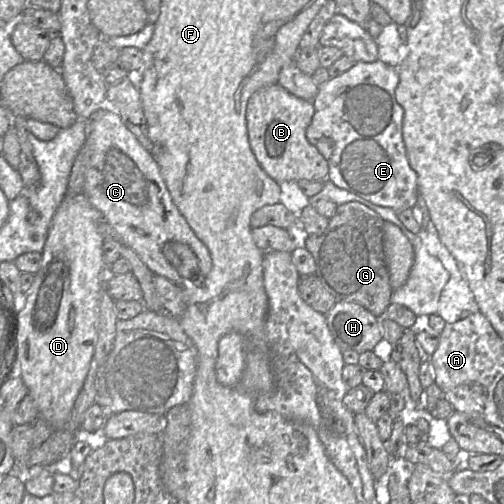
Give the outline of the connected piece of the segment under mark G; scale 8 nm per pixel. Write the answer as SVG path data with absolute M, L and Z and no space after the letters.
M348 202L337 207L323 234L309 235L304 243L315 260L315 275L336 300L359 304L378 318L384 317L393 293L385 260L383 225L384 219L372 209L359 202Z

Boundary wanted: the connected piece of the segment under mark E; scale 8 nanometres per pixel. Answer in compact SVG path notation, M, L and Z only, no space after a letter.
M380 60L357 62L346 72L319 85L312 101L315 112L306 130L307 140L328 162L329 181L373 204L394 211L412 209L419 200L417 174L409 164L402 136L404 110L395 96L398 83L398 68Z

